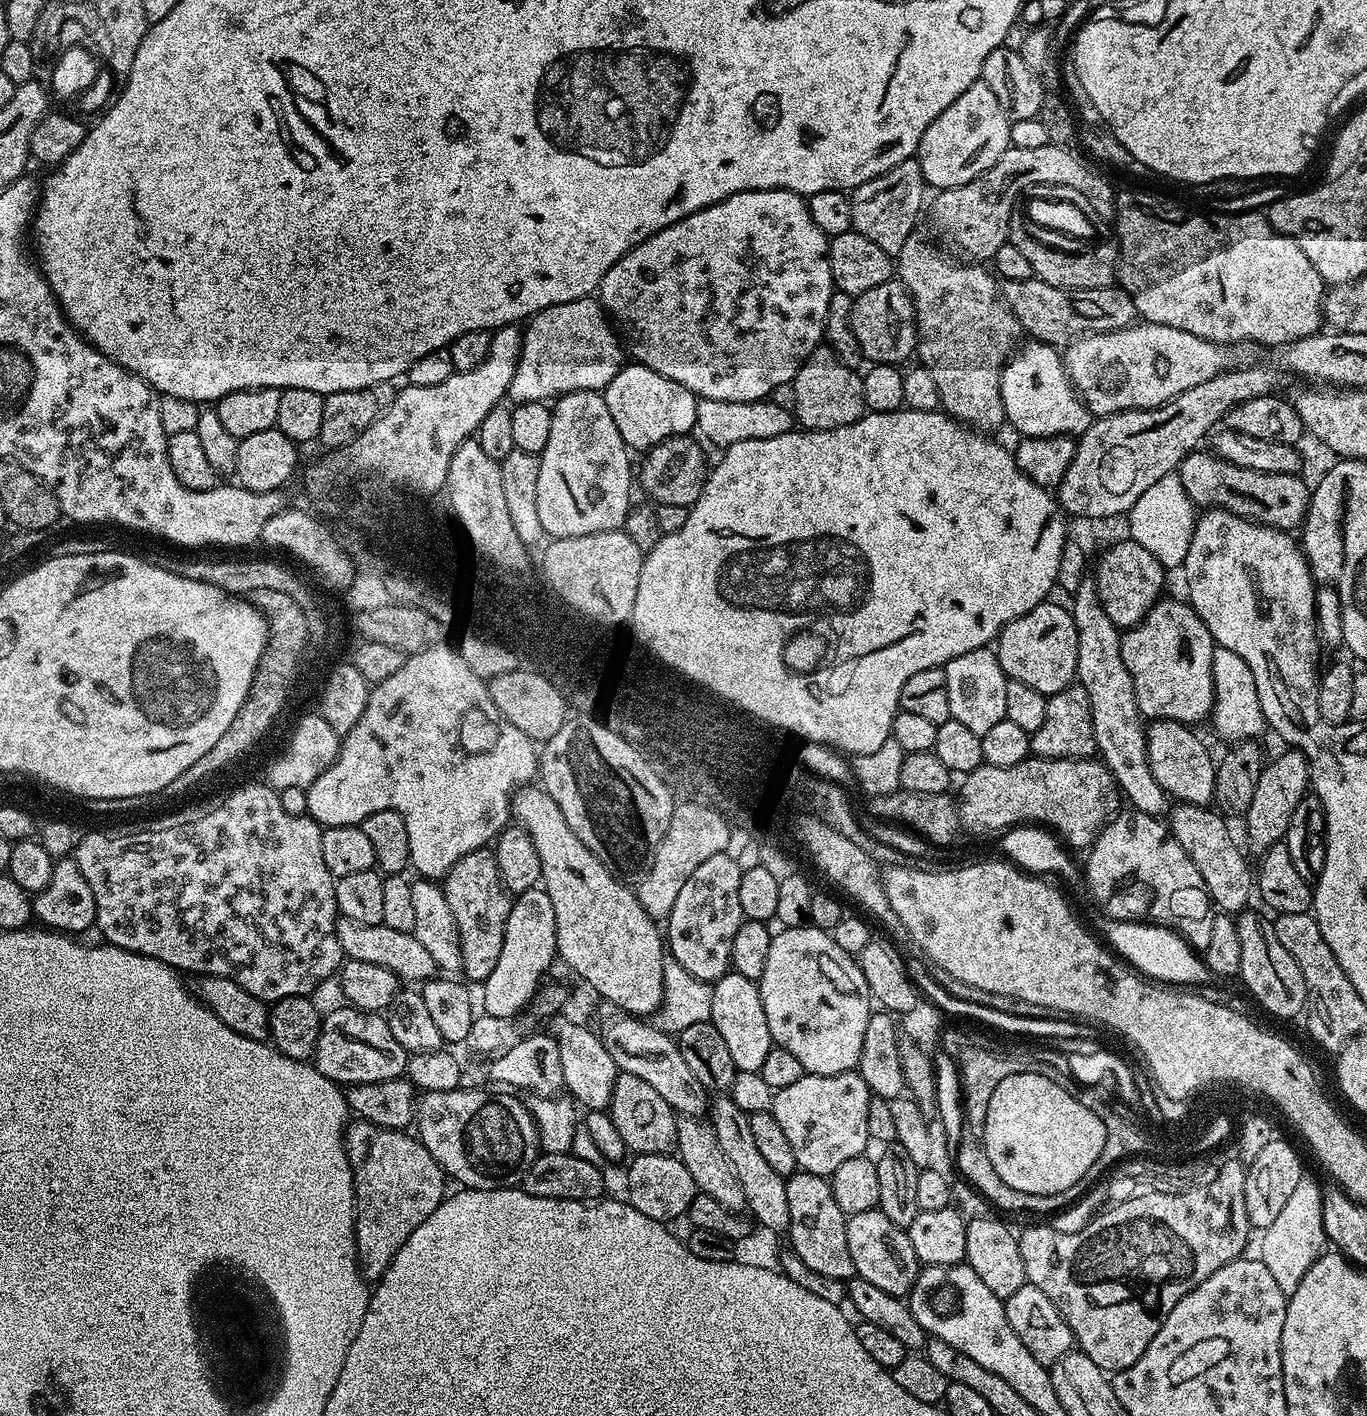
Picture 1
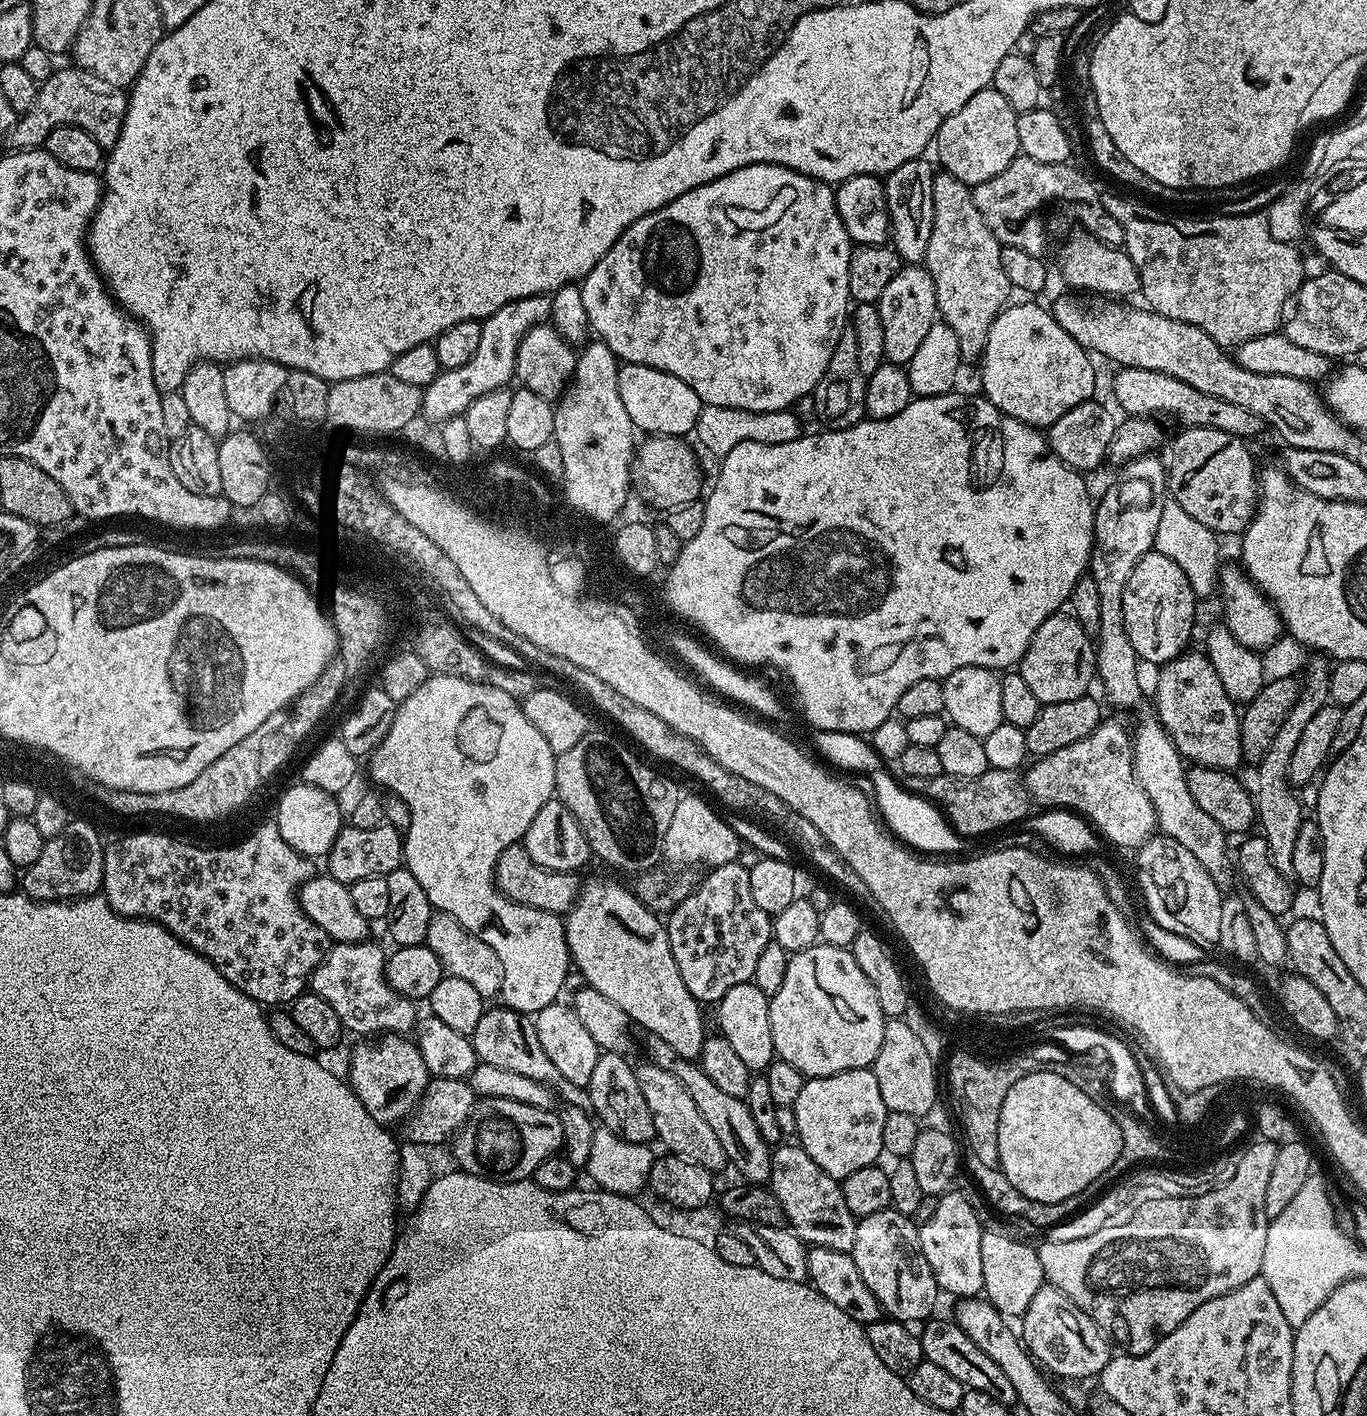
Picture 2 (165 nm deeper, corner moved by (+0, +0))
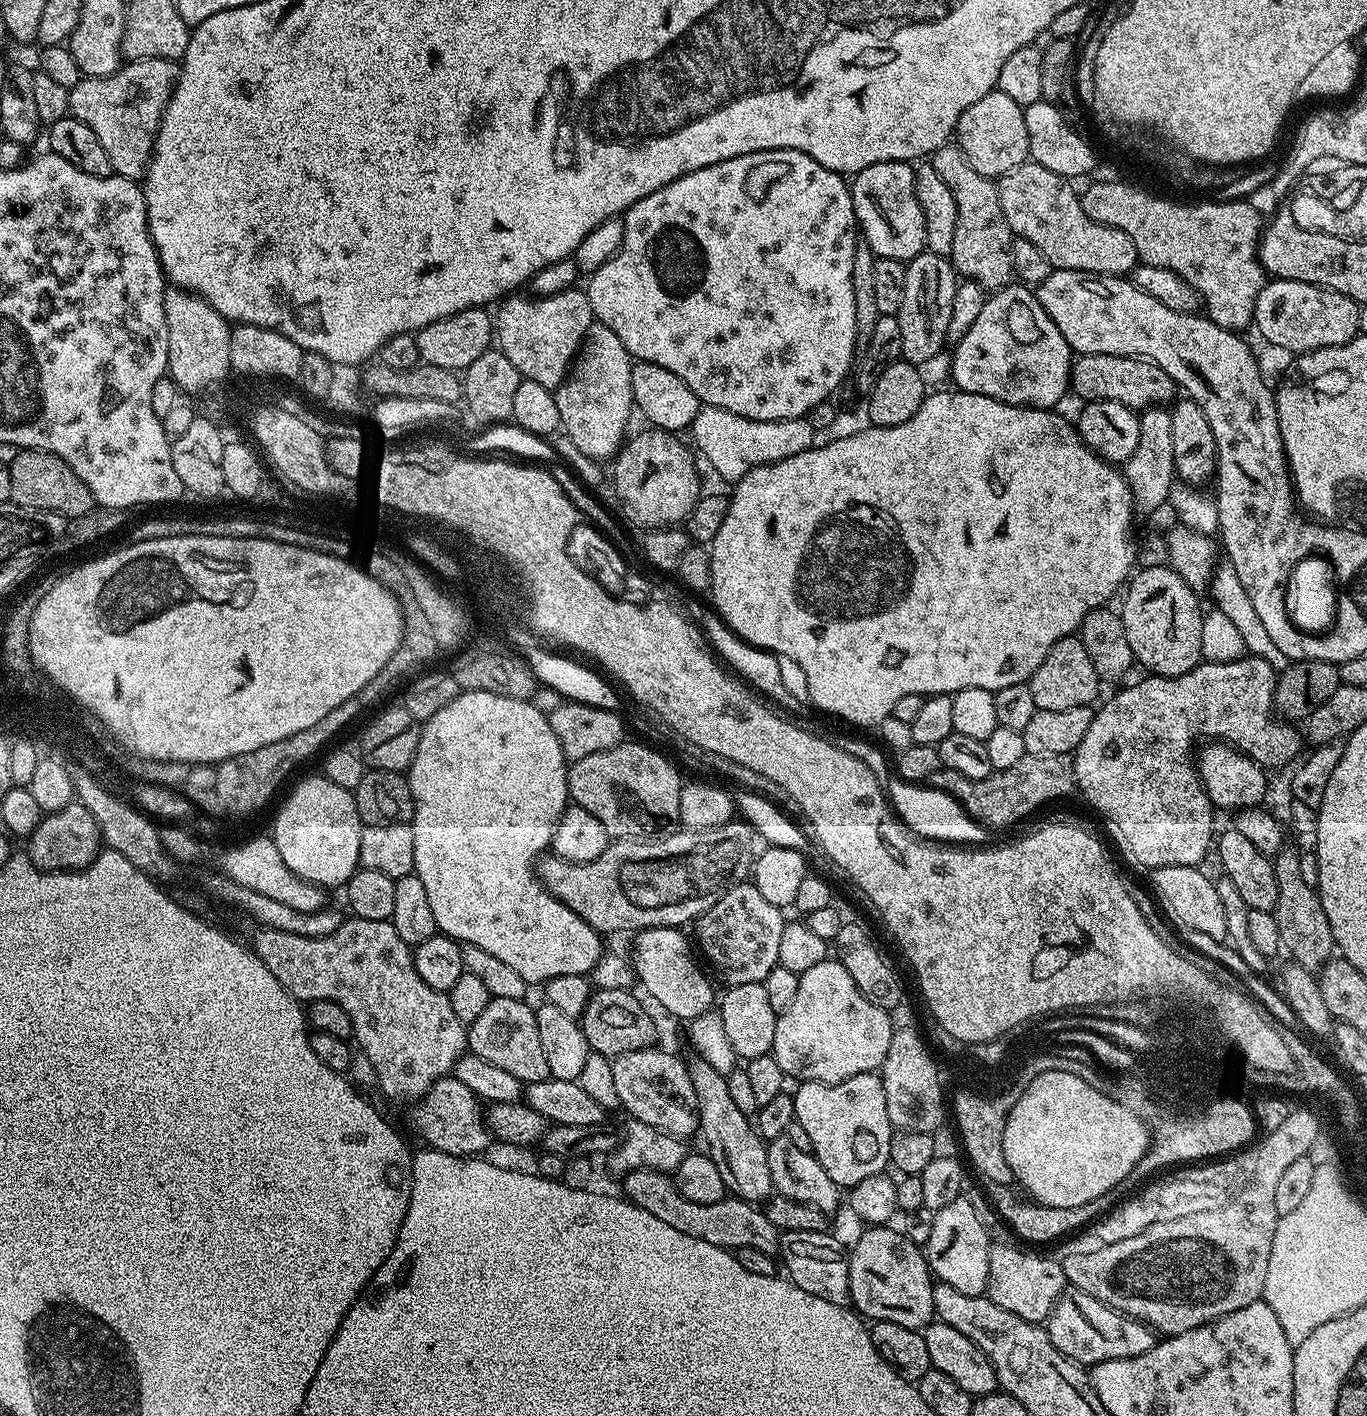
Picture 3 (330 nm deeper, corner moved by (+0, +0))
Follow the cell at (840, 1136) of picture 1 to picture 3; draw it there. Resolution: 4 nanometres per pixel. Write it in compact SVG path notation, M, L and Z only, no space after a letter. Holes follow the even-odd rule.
M867 1072L854 1078L846 1078L837 1084L806 1080L797 1088L800 1089L792 1096L795 1123L800 1124L802 1130L806 1130L813 1147L812 1155L822 1166L822 1170L826 1170L826 1174L834 1178L839 1188L842 1190L853 1188L858 1182L862 1182L862 1178L870 1178L889 1167L890 1138L894 1129L890 1122L890 1114L886 1114L886 1090L879 1075Z

